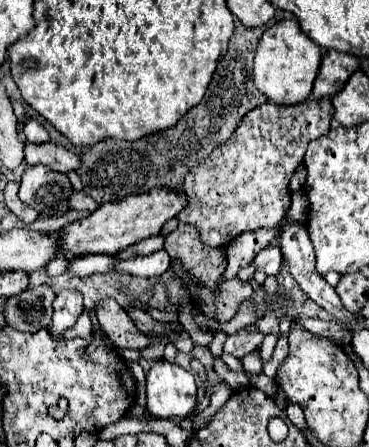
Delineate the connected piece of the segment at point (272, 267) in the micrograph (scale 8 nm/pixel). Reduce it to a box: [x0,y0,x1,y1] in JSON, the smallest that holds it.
[252,246,282,276]

